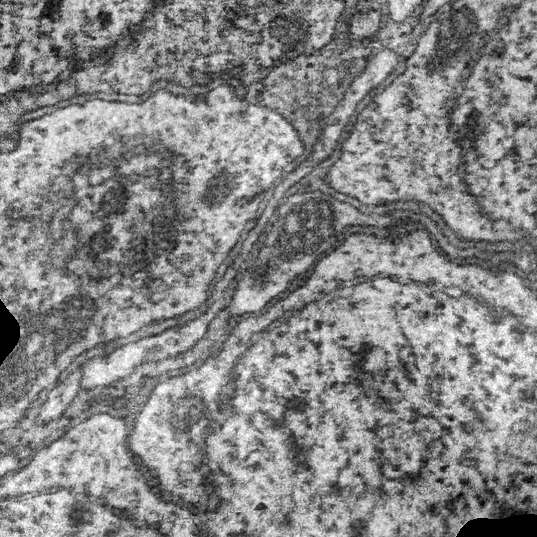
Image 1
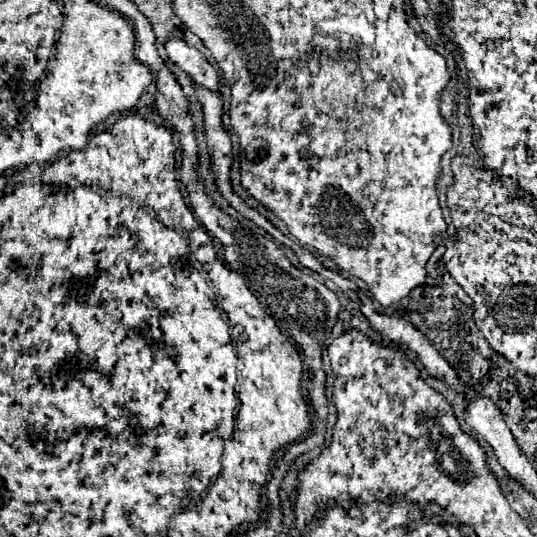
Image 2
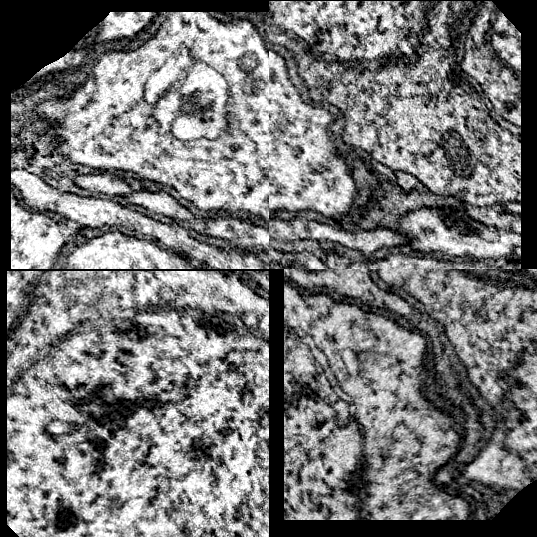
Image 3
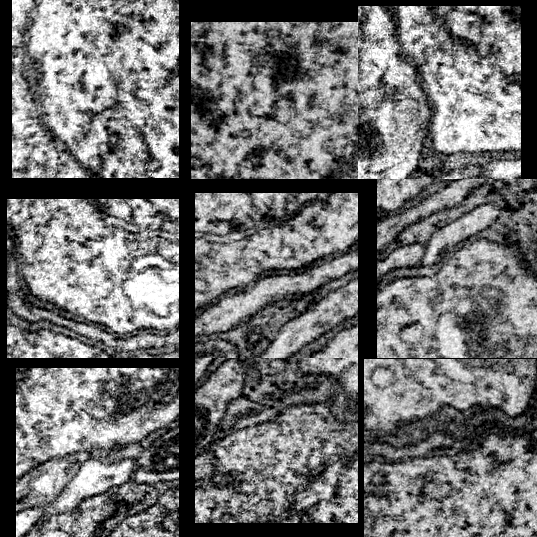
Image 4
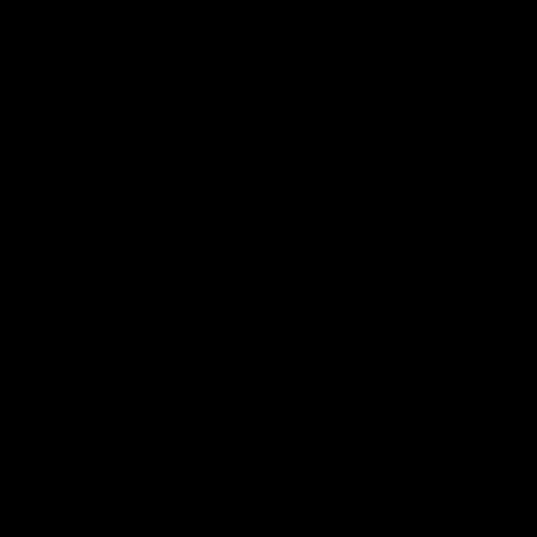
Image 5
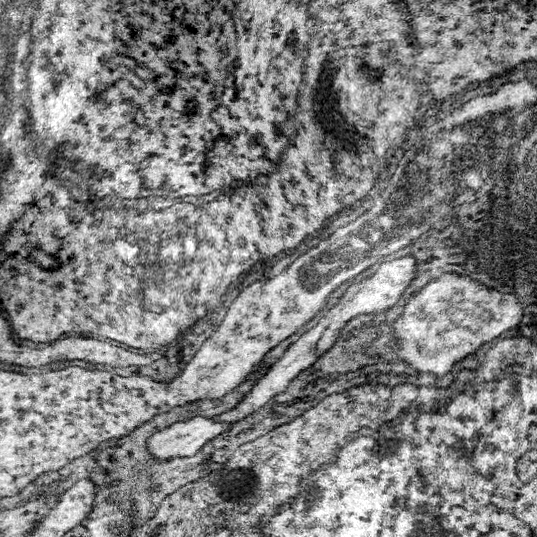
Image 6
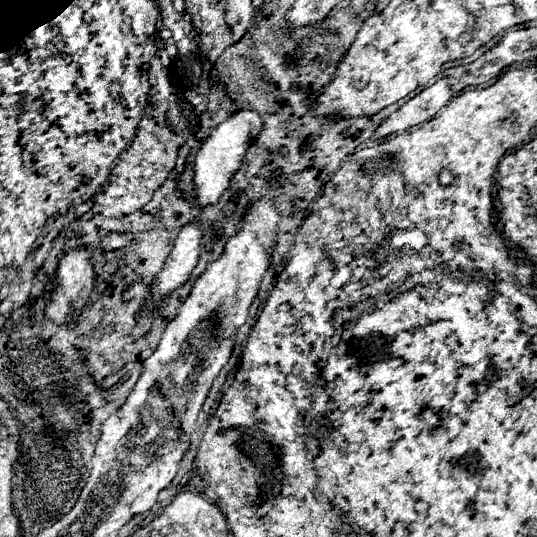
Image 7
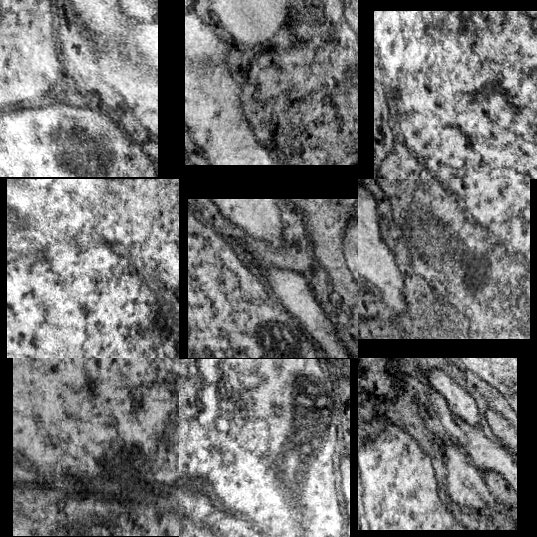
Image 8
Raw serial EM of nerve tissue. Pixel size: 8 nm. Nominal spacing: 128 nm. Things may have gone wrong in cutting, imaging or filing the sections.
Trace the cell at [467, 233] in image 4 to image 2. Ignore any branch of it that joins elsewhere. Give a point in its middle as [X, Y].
[189, 59]

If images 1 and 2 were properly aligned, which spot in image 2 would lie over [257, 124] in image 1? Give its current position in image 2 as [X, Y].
[416, 271]

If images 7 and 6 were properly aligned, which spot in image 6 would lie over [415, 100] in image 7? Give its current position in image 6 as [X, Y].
[73, 365]

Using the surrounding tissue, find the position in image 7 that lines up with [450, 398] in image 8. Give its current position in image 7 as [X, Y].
[287, 34]

